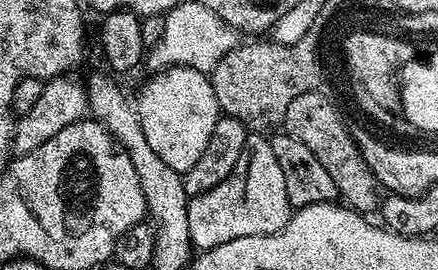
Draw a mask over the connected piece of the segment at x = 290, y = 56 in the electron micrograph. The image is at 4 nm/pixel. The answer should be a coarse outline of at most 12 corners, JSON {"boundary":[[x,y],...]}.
{"boundary":[[238,43],[213,67],[218,109],[250,130],[317,83],[312,50]]}

